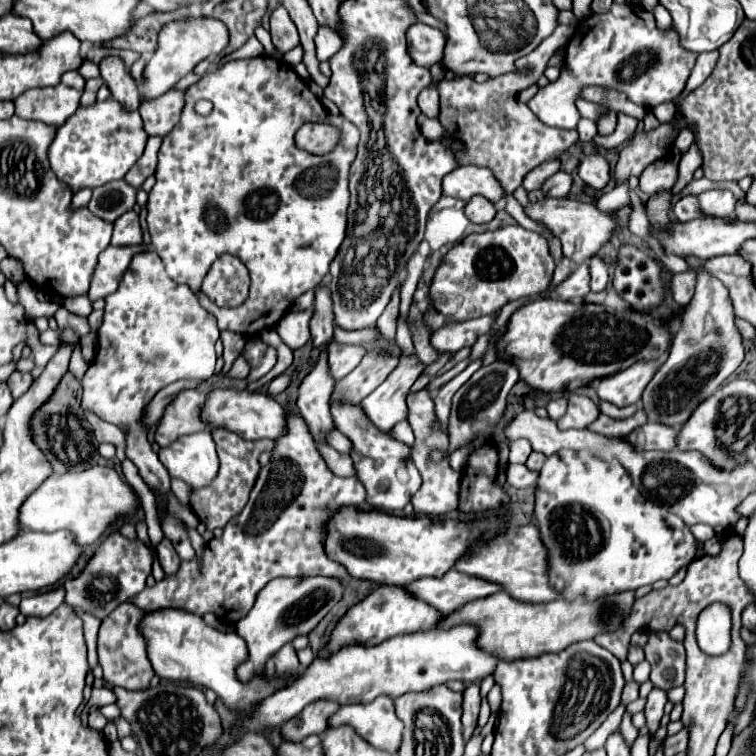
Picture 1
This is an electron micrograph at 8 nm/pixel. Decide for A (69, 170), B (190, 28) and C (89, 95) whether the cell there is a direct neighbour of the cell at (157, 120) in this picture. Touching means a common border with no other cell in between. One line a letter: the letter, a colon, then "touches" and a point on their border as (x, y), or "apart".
A: touches (142, 123)
B: touches (158, 96)
C: apart

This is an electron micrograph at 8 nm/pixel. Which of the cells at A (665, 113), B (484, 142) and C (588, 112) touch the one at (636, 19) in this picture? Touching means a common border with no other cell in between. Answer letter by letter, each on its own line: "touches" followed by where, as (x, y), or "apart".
A: touches (661, 103)
B: touches (545, 123)
C: touches (577, 108)

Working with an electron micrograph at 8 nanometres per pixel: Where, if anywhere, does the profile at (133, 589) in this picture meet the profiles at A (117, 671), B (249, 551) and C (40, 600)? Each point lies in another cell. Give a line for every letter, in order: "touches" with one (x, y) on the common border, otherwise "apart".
A: touches (114, 610)
B: touches (138, 594)
C: touches (65, 593)

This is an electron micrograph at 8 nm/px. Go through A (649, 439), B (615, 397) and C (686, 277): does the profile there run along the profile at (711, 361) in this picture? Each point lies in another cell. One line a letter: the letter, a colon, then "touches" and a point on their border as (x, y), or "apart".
A: touches (663, 423)
B: touches (649, 381)
C: touches (694, 291)

